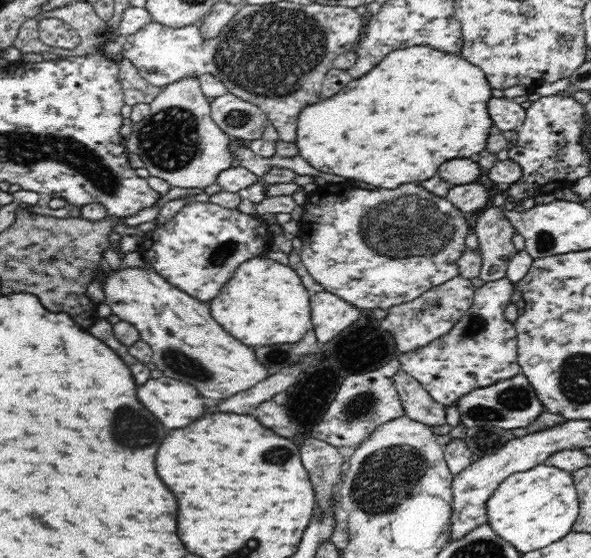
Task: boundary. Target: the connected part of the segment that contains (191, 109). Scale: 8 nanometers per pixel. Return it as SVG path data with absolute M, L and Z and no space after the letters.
M186 78L164 87L149 106L148 117L130 124L134 131L126 147L138 154L152 176L166 180L171 187L203 189L214 184L222 170L232 168L233 138L212 120L211 101L202 93L199 80Z

